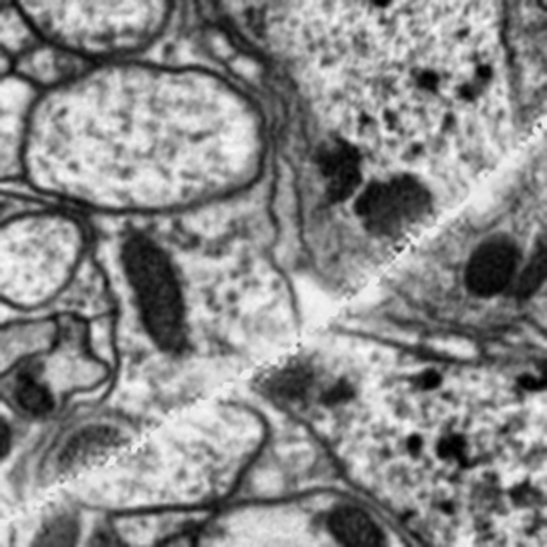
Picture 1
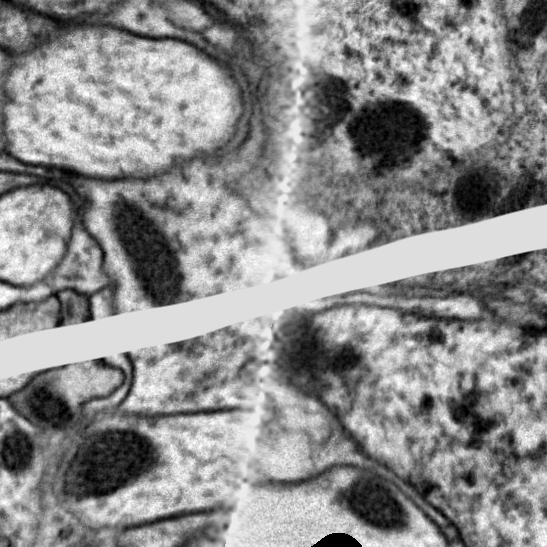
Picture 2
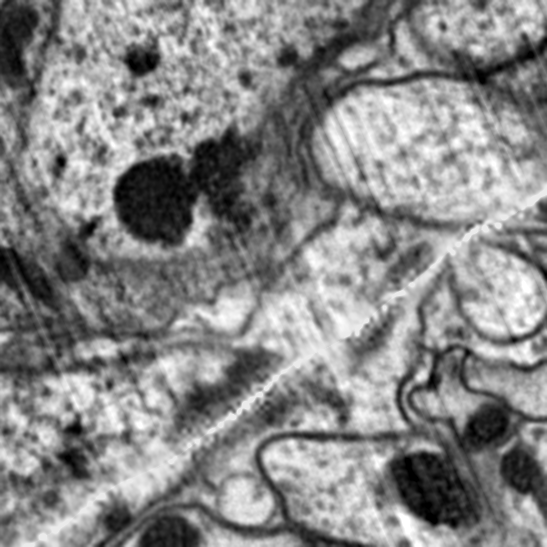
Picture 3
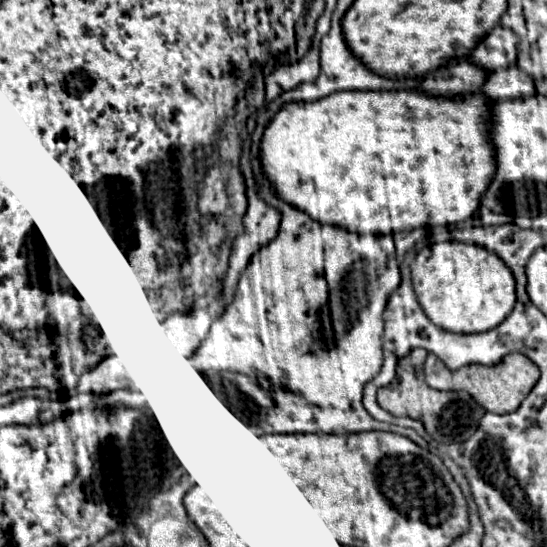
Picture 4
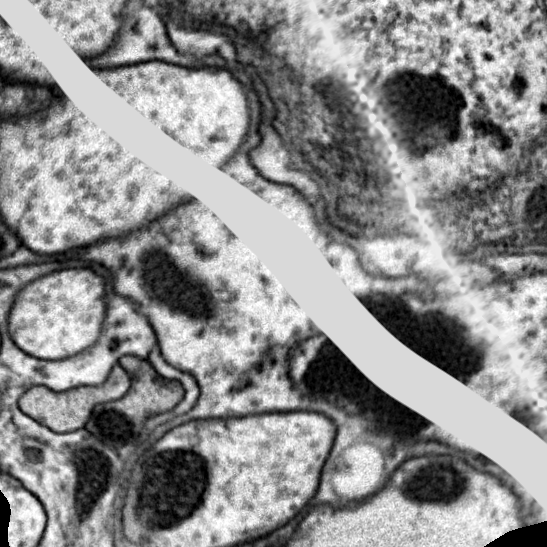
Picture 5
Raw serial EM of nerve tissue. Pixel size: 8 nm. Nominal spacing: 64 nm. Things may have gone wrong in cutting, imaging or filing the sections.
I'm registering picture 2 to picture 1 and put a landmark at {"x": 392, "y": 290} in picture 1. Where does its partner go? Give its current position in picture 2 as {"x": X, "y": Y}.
{"x": 382, "y": 225}

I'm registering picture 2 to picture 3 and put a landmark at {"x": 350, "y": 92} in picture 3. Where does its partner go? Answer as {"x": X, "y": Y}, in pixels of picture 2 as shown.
{"x": 192, "y": 53}

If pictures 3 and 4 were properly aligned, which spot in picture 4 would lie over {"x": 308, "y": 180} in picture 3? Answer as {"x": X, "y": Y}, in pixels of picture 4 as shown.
{"x": 250, "y": 195}

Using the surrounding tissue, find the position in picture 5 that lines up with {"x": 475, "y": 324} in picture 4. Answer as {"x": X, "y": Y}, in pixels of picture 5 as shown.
{"x": 62, "y": 352}

